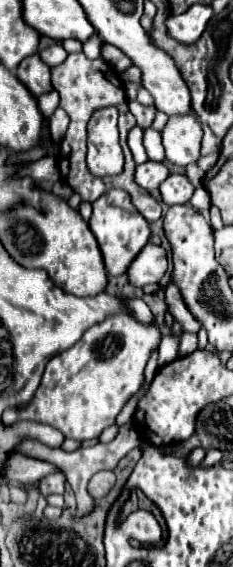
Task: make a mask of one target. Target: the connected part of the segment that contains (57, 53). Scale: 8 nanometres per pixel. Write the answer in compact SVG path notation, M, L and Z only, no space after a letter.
M52 44L52 46L48 46L48 48L44 48L44 50L40 52L40 58L42 58L48 66L60 64L62 58L66 58L66 50L64 50L60 44Z

